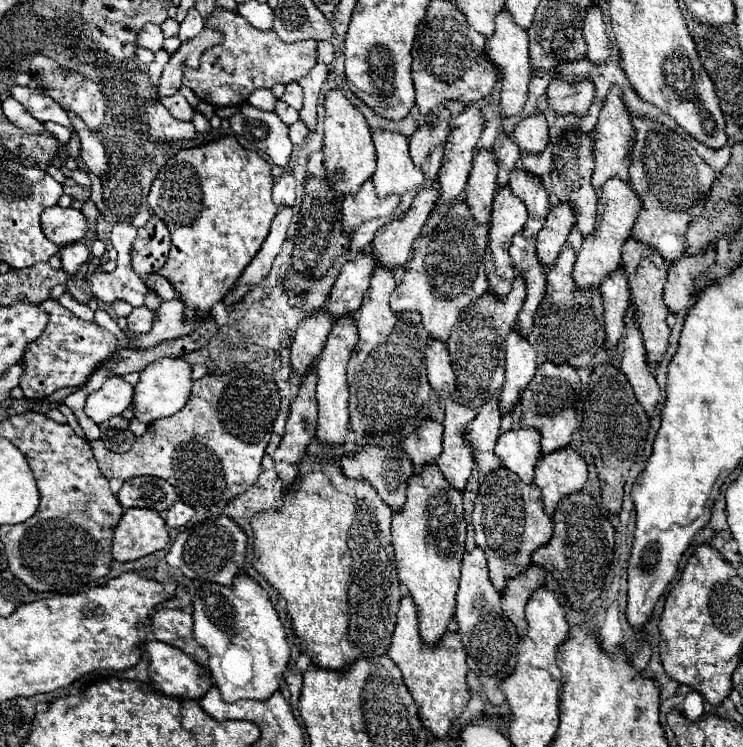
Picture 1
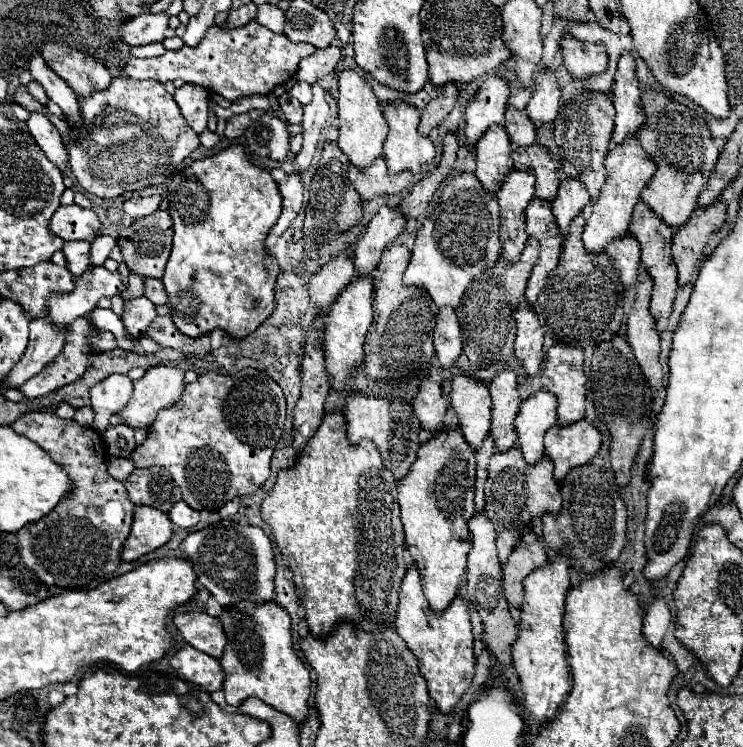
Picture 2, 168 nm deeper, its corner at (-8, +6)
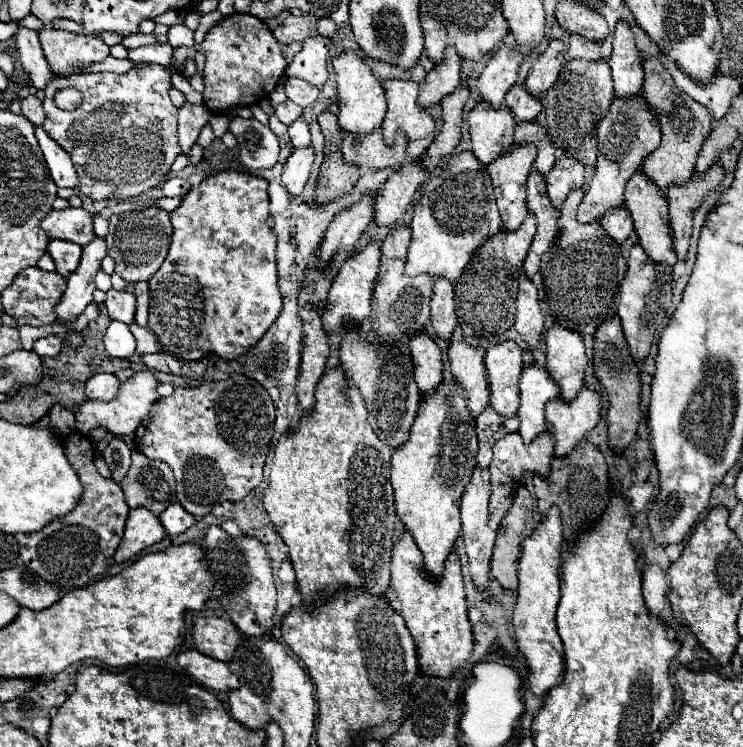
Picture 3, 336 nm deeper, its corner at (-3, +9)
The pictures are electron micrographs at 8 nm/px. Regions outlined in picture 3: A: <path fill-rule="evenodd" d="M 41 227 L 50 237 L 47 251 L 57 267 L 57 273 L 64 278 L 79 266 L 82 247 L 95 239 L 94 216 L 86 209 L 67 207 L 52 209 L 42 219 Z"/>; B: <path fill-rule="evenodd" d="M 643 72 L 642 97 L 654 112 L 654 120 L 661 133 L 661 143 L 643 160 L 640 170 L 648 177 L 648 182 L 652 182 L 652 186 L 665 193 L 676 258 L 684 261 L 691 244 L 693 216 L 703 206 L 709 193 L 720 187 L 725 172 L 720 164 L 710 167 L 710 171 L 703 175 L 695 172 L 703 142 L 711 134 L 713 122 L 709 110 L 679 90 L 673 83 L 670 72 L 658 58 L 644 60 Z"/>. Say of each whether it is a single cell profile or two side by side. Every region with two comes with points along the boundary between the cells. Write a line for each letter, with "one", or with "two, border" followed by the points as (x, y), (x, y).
A: two, border (50, 239), (70, 240), (81, 248)
B: two, border (694, 171), (685, 185), (672, 185), (665, 192)

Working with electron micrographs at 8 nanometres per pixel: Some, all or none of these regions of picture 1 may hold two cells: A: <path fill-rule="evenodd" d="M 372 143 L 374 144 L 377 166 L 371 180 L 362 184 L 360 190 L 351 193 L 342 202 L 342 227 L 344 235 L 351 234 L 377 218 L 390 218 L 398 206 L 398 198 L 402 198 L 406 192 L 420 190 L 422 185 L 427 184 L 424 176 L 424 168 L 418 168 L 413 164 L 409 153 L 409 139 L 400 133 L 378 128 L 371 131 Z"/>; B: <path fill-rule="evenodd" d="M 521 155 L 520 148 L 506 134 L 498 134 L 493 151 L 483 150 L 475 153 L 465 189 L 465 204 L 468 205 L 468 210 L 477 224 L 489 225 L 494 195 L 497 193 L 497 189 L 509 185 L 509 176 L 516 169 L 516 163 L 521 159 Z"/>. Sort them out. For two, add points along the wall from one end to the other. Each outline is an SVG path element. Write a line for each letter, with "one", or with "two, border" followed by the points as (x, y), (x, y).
A: two, border (371, 178), (374, 192), (377, 195), (382, 198), (395, 194), (398, 197)
B: two, border (493, 151), (497, 166), (495, 180), (499, 187)

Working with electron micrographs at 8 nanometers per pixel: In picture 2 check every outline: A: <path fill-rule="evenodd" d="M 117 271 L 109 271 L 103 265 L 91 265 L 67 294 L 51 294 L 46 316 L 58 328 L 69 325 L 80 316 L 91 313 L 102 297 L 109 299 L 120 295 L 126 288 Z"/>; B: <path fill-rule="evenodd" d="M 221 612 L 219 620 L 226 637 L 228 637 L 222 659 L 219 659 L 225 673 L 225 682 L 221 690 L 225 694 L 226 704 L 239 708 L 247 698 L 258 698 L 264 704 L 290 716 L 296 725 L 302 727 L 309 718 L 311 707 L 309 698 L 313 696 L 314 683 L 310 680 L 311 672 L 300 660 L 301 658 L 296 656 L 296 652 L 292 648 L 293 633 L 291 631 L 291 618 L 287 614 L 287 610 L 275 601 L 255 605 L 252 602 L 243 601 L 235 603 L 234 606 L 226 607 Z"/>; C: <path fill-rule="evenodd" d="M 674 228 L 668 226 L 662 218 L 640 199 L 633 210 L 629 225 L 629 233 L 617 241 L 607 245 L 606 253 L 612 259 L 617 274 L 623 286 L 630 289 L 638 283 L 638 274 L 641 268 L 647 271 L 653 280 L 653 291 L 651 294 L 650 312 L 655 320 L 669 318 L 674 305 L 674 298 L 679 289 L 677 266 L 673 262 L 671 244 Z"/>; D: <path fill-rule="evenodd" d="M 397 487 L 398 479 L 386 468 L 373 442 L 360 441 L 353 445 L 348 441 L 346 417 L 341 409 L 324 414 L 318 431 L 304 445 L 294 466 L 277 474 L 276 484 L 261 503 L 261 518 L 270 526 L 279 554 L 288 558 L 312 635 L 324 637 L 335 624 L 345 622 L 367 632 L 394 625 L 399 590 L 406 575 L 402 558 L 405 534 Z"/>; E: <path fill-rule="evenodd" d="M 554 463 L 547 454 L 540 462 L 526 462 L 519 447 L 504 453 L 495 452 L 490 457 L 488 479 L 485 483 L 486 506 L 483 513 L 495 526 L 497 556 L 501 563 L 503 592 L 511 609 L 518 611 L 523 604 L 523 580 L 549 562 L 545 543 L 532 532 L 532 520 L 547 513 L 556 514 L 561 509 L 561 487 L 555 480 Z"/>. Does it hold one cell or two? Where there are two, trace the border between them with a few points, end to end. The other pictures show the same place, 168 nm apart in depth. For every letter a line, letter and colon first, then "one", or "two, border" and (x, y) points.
A: one
B: one
C: two, border (629, 233), (639, 243), (640, 264), (642, 267)
D: one
E: two, border (530, 525), (527, 525), (521, 531), (520, 540), (512, 548), (505, 561), (501, 563)

